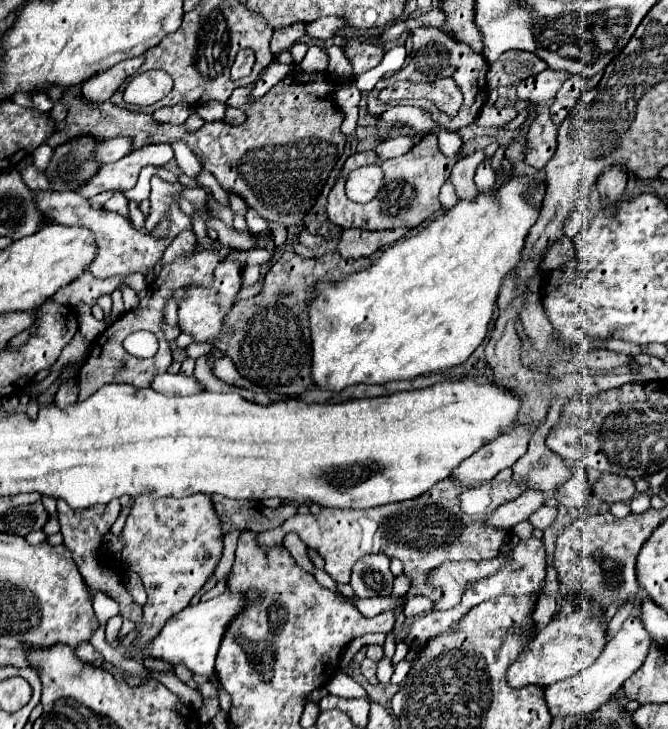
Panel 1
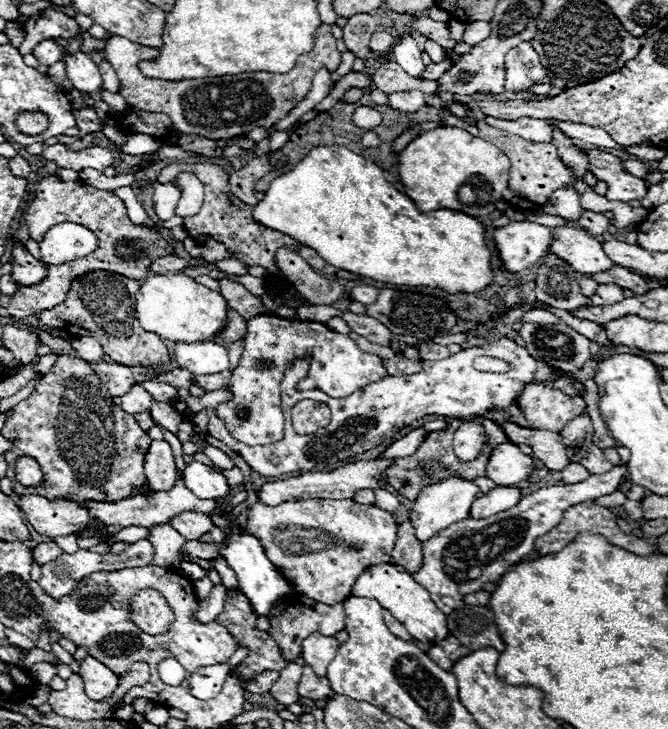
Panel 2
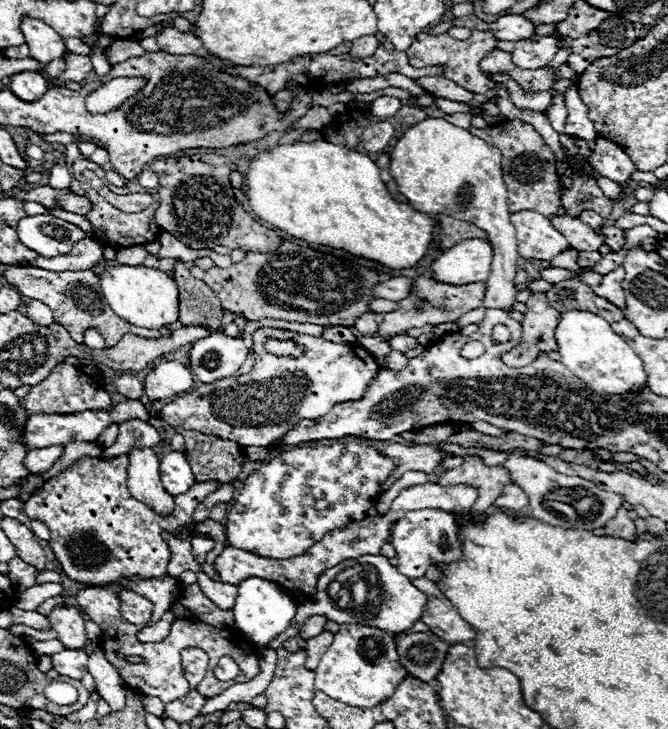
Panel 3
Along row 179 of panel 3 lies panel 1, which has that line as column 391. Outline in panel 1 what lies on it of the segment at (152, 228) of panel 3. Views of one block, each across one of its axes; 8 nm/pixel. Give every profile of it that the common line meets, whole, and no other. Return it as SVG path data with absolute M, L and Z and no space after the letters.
M414 28L412 34L406 40L406 50L408 50L408 58L402 66L402 70L390 74L388 78L394 80L416 80L416 82L424 82L424 80L436 80L436 78L454 78L464 102L458 110L458 114L450 120L450 130L460 130L468 124L472 124L480 112L480 108L486 104L488 100L488 88L486 88L486 72L488 72L488 62L484 60L482 54L474 52L468 46L460 46L460 42L452 40L448 34L444 34L438 28Z

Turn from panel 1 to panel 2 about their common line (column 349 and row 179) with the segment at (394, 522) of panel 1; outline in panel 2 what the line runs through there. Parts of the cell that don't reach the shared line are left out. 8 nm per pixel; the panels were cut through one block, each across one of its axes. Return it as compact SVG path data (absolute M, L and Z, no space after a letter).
M482 120L476 122L476 126L478 126L478 130L480 130L480 138L496 144L496 146L510 158L510 162L512 162L512 168L510 168L510 186L508 186L508 190L506 190L506 200L508 200L508 202L512 202L512 204L516 204L516 206L524 206L524 208L534 206L534 204L540 206L540 204L544 204L544 202L548 200L548 196L550 196L554 190L574 186L576 192L578 192L580 196L584 196L584 208L586 208L586 210L592 210L592 212L608 212L608 210L612 210L612 212L614 212L614 226L616 226L618 230L620 230L620 228L626 228L626 226L632 224L632 222L642 222L644 216L648 214L646 208L630 208L628 204L612 204L612 202L608 202L604 196L594 194L592 188L590 188L584 180L576 178L576 176L562 164L562 160L560 160L558 150L556 150L554 144L528 142L528 140L516 136L516 134L502 132L502 130L498 130L498 128L492 128L492 126L488 126L488 124L482 122Z

